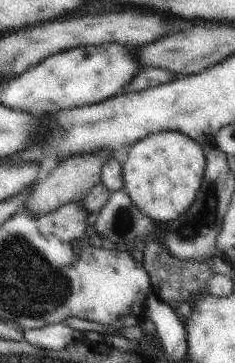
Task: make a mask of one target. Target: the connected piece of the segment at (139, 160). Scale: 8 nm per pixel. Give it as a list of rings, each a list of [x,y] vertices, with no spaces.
[[[166,131],[146,136],[144,140],[136,142],[128,150],[126,162],[121,166],[123,188],[128,192],[128,196],[134,202],[134,206],[138,206],[153,221],[156,220],[156,222],[167,224],[184,214],[194,204],[200,183],[204,182],[206,156],[203,146],[200,146],[200,143],[192,140],[187,134],[178,131]]]

